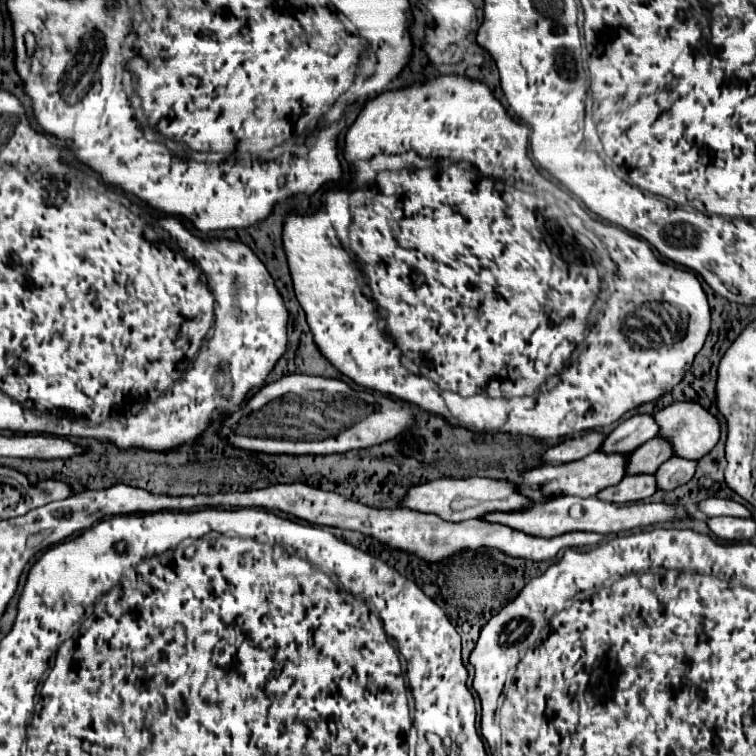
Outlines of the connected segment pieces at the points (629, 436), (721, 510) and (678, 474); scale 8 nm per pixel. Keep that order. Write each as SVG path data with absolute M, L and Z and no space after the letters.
M648 414L632 416L630 420L622 422L614 432L610 432L602 446L600 452L606 454L630 454L658 432L658 426L654 426L654 418Z
M722 498L702 500L702 502L698 502L696 510L698 510L698 516L706 516L706 518L712 518L712 516L740 516L740 518L748 518L750 516L748 508L744 508L742 504L738 504L734 500L722 500Z
M670 458L666 460L654 474L658 490L674 490L686 484L696 470L696 462L686 462L684 458Z

